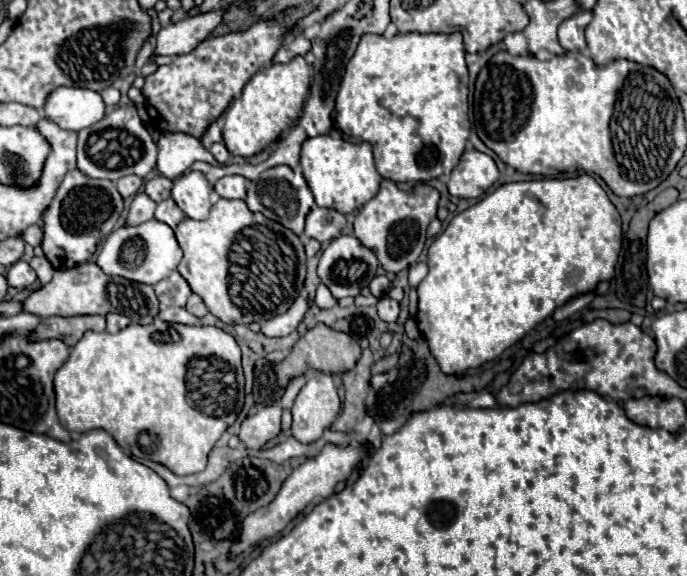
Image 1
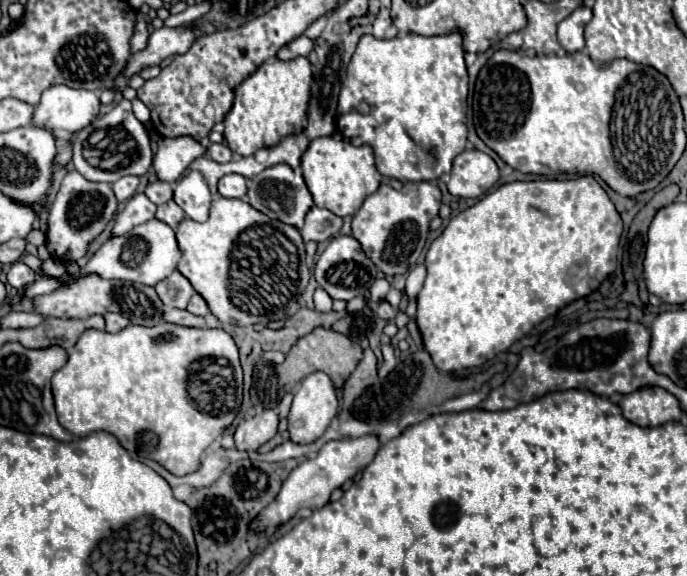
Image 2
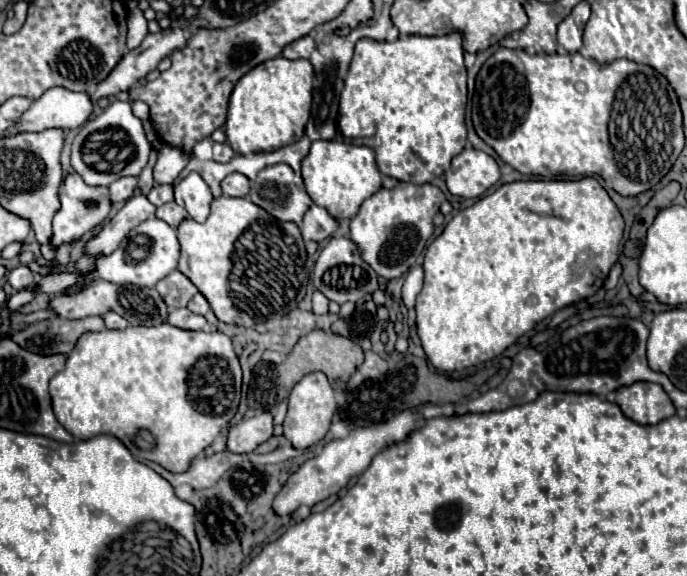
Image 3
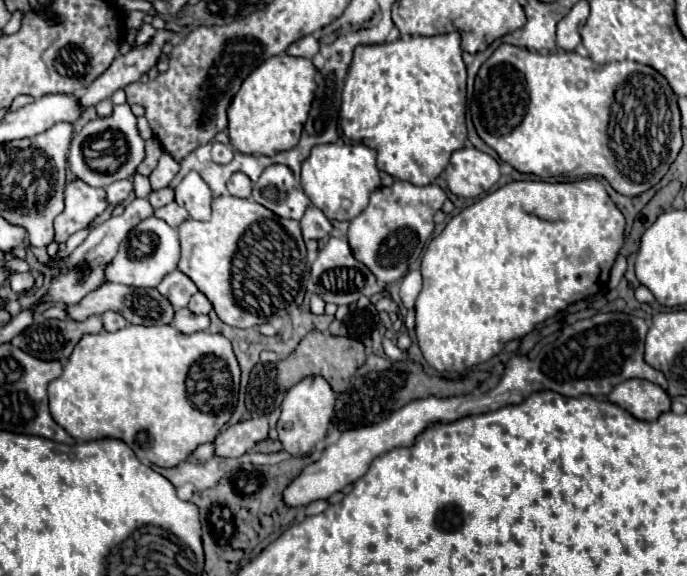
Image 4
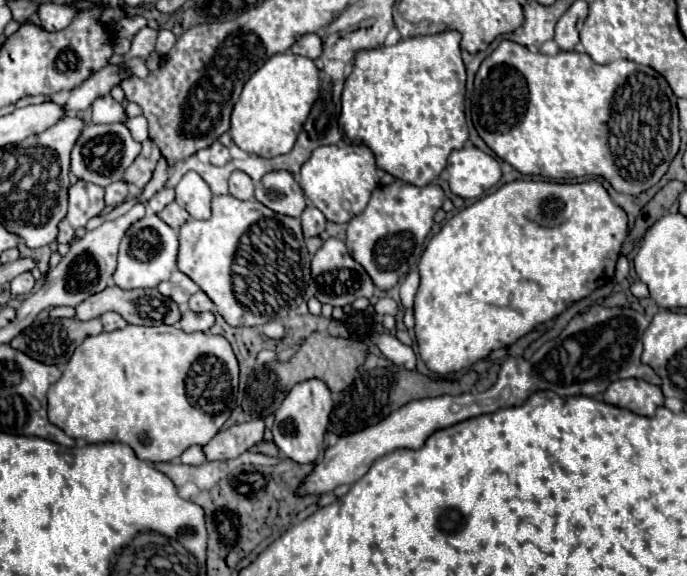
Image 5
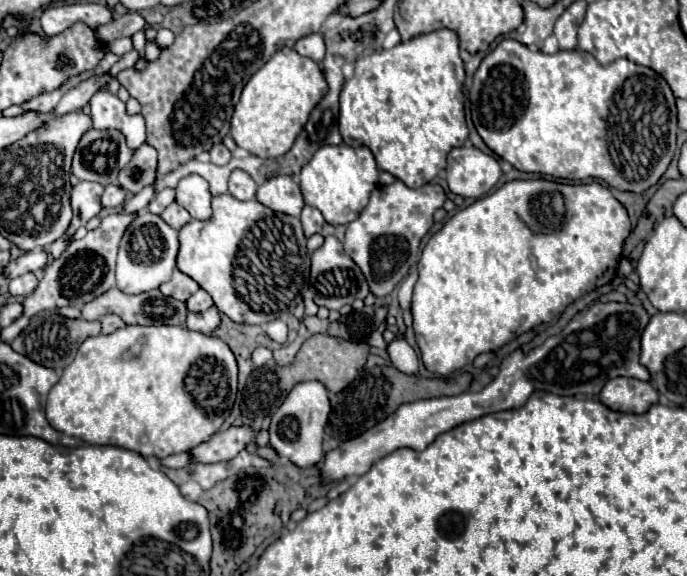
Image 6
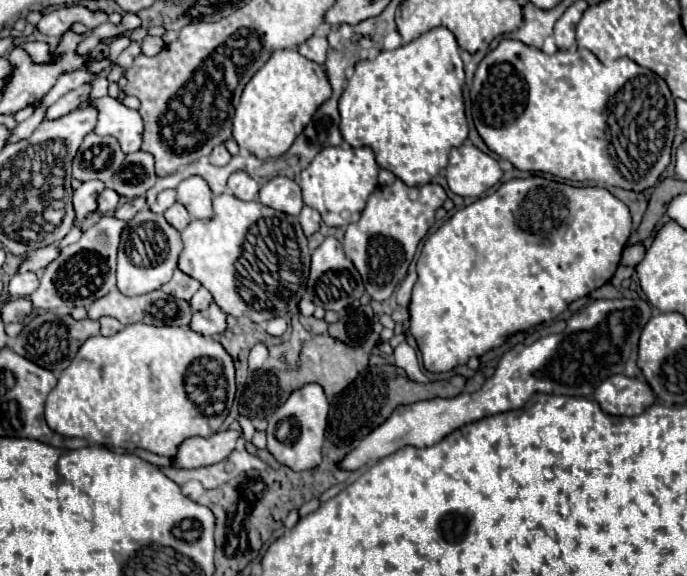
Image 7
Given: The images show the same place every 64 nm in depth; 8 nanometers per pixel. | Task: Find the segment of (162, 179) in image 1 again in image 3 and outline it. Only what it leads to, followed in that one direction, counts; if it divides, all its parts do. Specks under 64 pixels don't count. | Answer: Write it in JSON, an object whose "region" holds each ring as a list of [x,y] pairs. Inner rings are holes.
{"region":[[[158,184],[158,186],[154,186],[154,188],[148,192],[148,200],[150,200],[154,206],[162,206],[162,204],[174,200],[172,186],[170,186],[170,184]]]}

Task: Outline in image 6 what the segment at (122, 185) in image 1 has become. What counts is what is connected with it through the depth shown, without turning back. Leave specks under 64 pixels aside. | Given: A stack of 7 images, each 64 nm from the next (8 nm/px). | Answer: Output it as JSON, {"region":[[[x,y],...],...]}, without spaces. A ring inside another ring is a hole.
{"region":[[[110,184],[110,186],[106,186],[106,190],[102,194],[102,206],[106,206],[106,208],[120,208],[126,202],[126,196],[128,196],[128,192],[122,186]]]}

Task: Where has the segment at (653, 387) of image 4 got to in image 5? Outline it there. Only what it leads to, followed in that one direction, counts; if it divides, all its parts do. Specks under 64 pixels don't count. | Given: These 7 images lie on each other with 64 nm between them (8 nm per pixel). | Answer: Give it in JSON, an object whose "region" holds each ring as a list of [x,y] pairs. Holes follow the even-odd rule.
{"region":[[[638,378],[612,382],[612,386],[608,386],[608,390],[604,392],[604,400],[612,406],[626,408],[640,416],[652,416],[656,408],[664,406],[662,390]]]}

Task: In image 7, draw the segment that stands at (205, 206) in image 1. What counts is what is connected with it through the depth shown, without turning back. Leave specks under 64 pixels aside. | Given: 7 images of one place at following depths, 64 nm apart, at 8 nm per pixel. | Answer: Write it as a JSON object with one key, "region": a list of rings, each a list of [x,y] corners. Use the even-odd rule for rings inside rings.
{"region":[[[190,176],[176,188],[178,202],[190,212],[192,218],[212,218],[212,192],[204,178]]]}

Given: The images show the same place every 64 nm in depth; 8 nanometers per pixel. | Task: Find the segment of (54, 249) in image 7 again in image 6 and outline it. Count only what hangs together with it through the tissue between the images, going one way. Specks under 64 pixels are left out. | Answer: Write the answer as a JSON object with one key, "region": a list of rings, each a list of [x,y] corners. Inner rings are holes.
{"region":[[[38,248],[38,250],[26,252],[26,254],[20,256],[18,260],[12,260],[12,262],[4,268],[4,276],[16,278],[16,276],[26,274],[26,272],[36,272],[36,270],[40,270],[44,264],[46,264],[46,252],[44,252],[42,248]]]}

